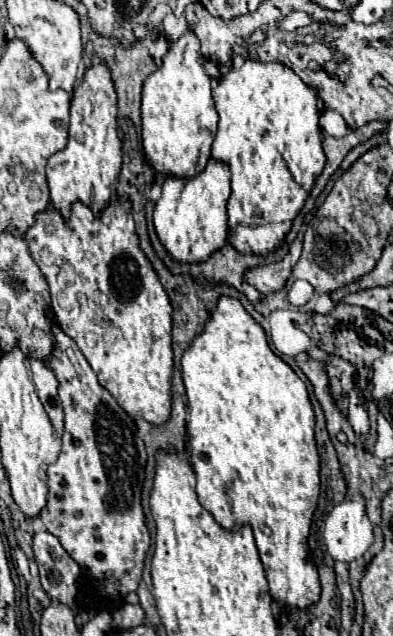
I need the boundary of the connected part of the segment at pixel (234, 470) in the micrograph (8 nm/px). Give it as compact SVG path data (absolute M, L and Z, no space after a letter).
M220 297L216 311L210 315L204 333L198 335L192 343L192 347L182 355L182 379L186 385L186 395L188 395L188 453L190 453L190 465L196 473L196 495L198 501L206 511L212 513L216 523L224 527L226 531L240 531L240 527L250 525L254 531L254 539L260 551L262 565L266 569L266 579L270 585L270 597L282 605L282 607L310 607L320 599L320 579L318 579L318 569L312 563L310 549L308 549L308 535L310 535L310 525L312 525L312 515L318 505L318 495L320 495L320 459L318 459L318 449L314 441L314 411L308 399L308 391L302 383L302 379L278 357L274 351L270 351L264 329L246 313L246 309L240 305L238 299L230 297Z

